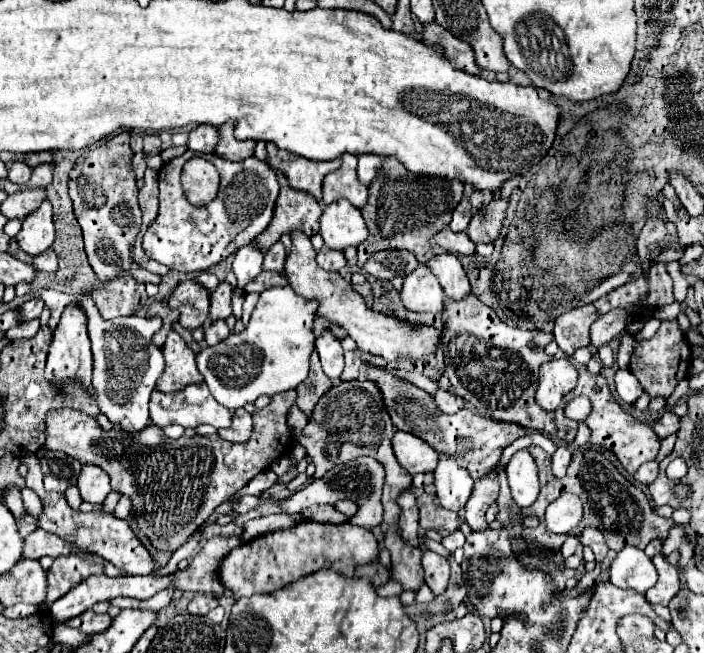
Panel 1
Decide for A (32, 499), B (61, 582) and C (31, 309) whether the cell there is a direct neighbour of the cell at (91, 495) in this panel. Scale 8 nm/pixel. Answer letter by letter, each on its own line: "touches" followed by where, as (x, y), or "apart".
A: apart
B: apart
C: apart

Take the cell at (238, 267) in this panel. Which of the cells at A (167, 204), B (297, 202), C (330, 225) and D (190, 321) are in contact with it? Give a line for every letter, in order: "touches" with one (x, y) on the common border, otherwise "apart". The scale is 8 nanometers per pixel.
A: touches (244, 247)
B: touches (257, 248)
C: apart
D: apart

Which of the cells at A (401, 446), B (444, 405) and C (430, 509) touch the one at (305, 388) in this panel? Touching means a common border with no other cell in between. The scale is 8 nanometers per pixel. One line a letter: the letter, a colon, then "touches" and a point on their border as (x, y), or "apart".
A: apart
B: apart
C: apart

